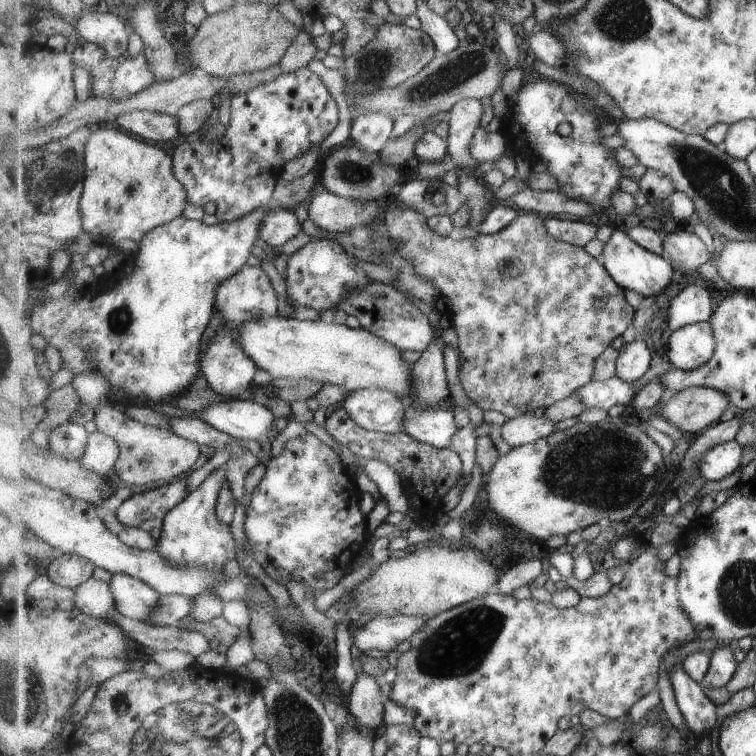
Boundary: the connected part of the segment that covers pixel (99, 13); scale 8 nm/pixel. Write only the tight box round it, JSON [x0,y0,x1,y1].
[76,8,132,58]

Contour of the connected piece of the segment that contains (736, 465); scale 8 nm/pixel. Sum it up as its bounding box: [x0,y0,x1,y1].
[701,439,744,480]

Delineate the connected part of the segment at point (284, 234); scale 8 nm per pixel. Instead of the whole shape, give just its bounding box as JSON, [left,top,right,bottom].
[262,210,304,248]

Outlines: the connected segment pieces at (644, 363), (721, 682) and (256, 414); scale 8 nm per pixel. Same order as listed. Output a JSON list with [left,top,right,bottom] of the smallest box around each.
[[617,338,654,383],[703,645,739,688],[196,401,281,443]]

